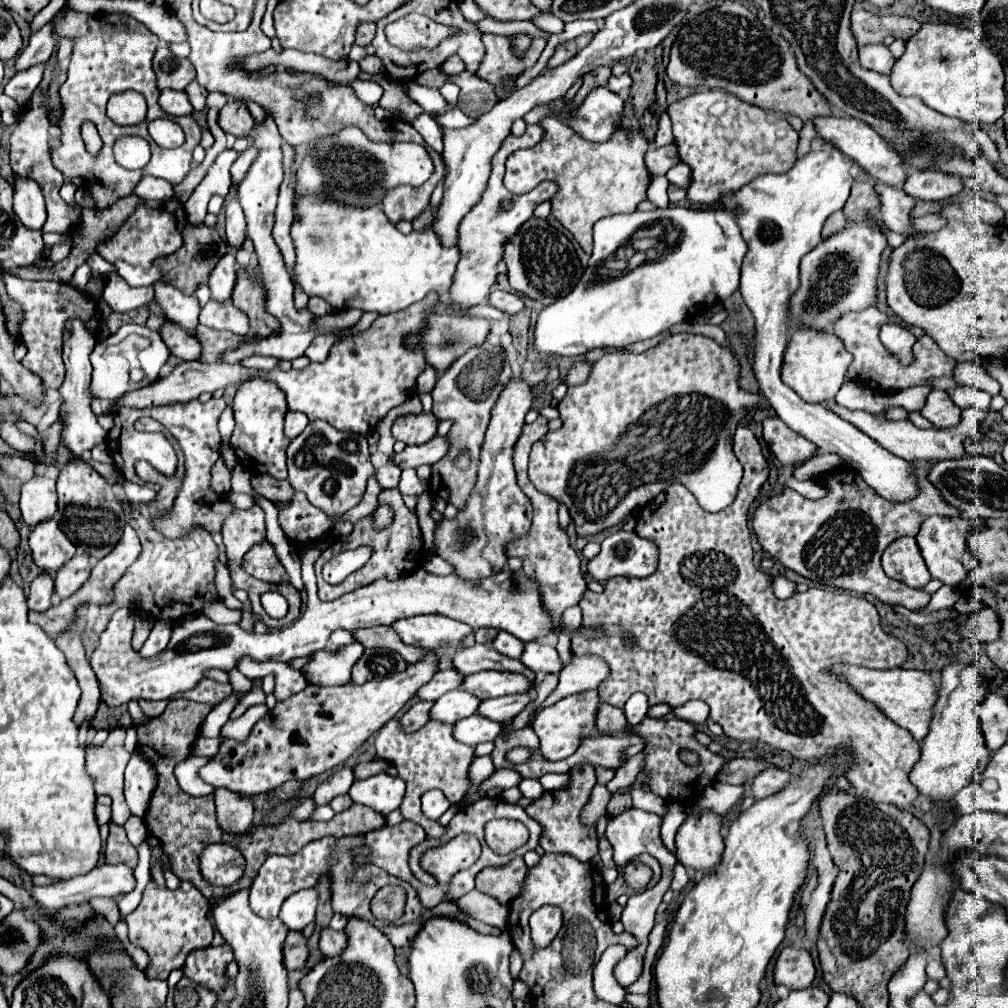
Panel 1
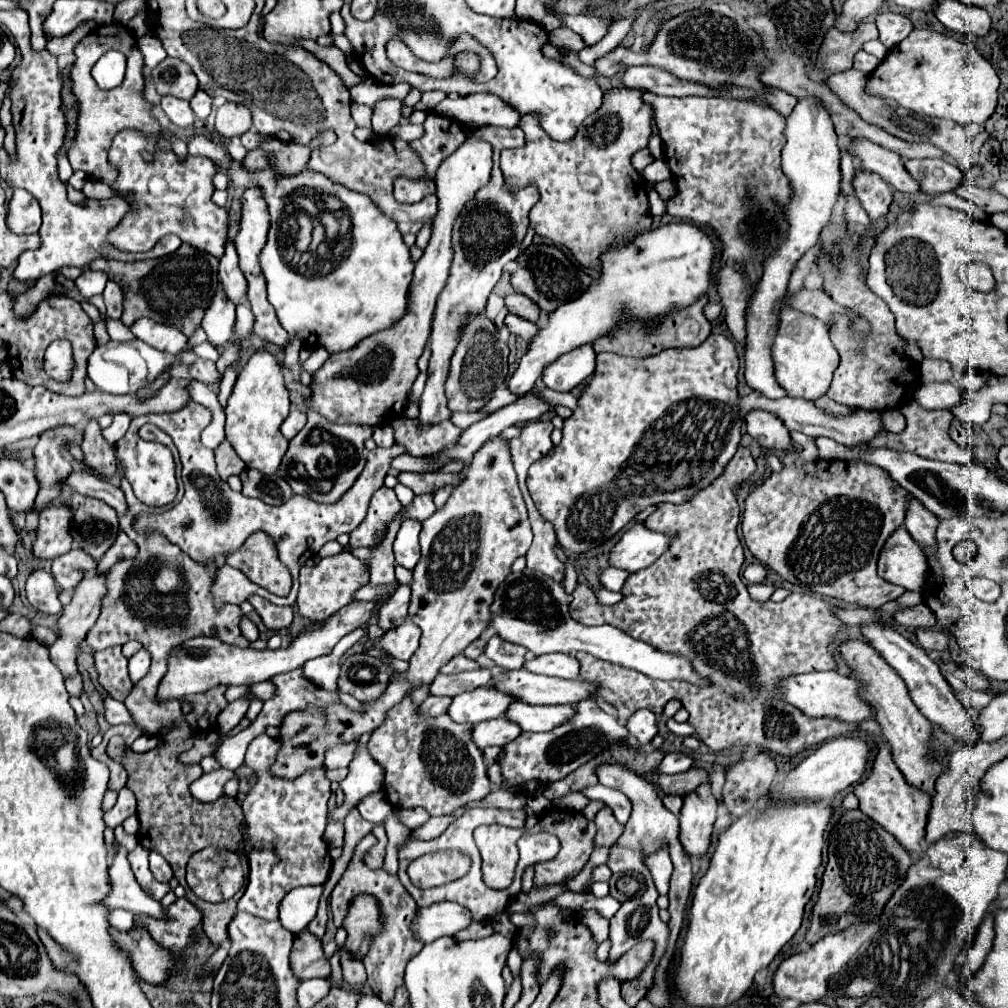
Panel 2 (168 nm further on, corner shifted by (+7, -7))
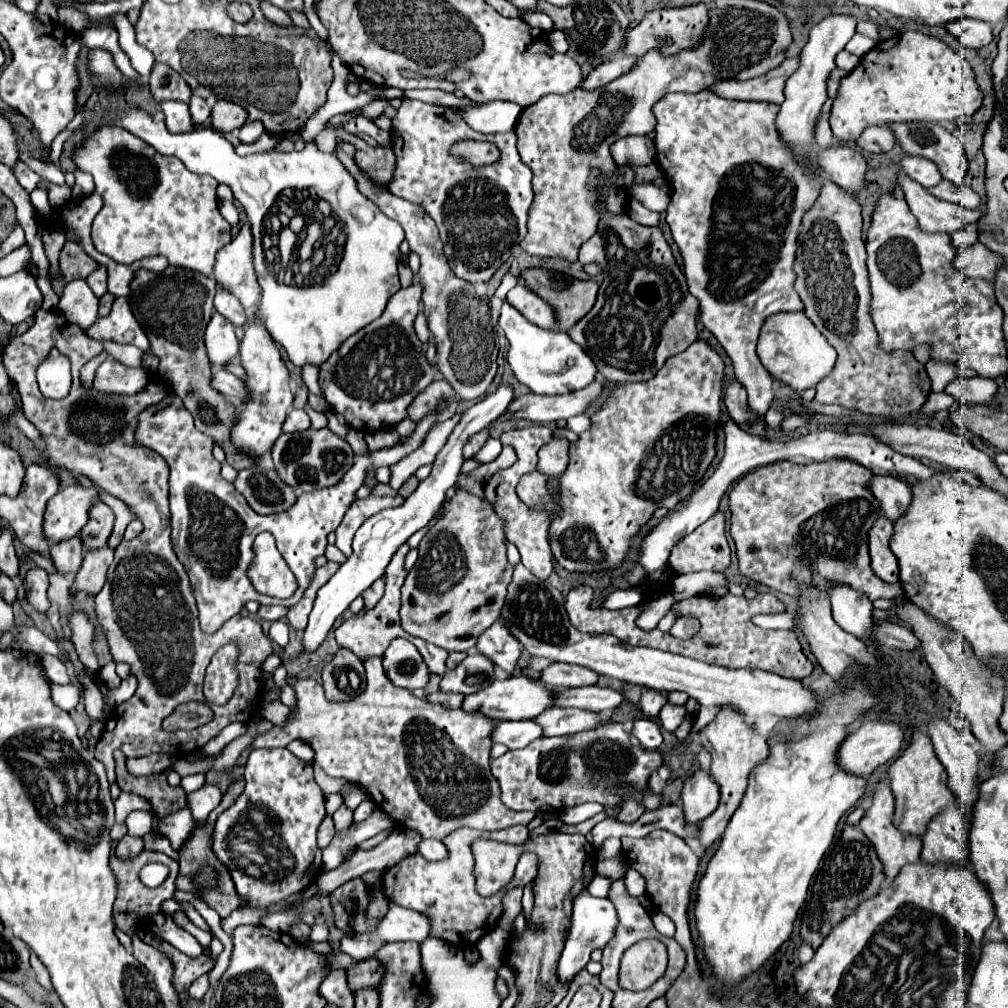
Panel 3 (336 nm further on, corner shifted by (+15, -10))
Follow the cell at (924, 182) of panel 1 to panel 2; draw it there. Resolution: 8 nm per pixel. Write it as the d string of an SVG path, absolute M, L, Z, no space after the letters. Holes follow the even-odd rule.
M908 159L906 169L928 195L954 191L962 183L962 171L944 159Z

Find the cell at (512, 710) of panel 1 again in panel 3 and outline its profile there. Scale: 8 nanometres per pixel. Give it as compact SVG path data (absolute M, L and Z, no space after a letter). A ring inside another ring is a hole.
M552 708L544 710L536 718L538 726L544 726L544 736L568 736L602 724L602 718L596 712L578 710L578 708Z

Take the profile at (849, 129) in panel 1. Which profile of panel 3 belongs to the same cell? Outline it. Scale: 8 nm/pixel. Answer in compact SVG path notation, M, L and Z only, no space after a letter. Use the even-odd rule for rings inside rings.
M902 172L896 174L896 184L900 184L912 214L918 218L920 228L926 232L952 234L966 224L978 222L984 216L984 212L980 208L966 210L952 202L936 200L926 188L922 188L918 182L914 182L912 178L908 178Z

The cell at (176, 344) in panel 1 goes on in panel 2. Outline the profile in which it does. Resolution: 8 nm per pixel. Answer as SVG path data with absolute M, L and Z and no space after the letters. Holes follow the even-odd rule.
M200 359L194 365L190 365L190 375L196 381L202 381L206 385L212 385L212 383L216 383L216 381L222 379L222 375L218 373L216 365L212 361L206 361L206 359Z

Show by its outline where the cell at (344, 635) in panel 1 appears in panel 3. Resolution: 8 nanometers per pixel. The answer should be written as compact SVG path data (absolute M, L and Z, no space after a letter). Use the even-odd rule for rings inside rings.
M396 638L388 646L388 674L396 686L414 690L424 688L428 682L428 668L416 646L404 638Z

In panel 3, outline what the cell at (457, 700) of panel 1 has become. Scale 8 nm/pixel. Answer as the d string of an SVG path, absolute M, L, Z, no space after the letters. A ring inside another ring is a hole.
M512 676L512 678L502 680L502 682L496 680L486 690L480 690L476 694L466 696L462 710L480 712L486 718L492 718L492 720L498 722L498 720L528 720L528 718L536 718L542 710L546 710L550 706L554 706L552 704L552 690L534 684L526 676Z

